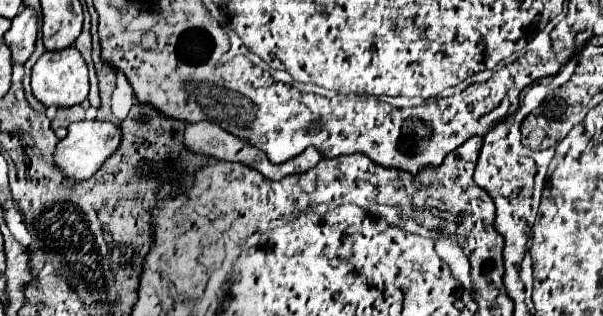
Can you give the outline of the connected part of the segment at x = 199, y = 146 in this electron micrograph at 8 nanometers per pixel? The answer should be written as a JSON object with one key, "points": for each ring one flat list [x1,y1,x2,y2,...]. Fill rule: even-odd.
{"points":[[196,122,196,124,188,124,186,126,186,132,184,132,184,148,194,152,194,154,204,154,204,156,212,156,216,160,224,160,224,162,238,162,238,164,244,164,248,168,254,168,258,170,262,176,266,176,268,180,282,180,284,176,290,176,290,174,302,174,310,168,314,168,322,156,318,154,318,150,314,148,306,148,300,156,284,162,284,164,272,164,258,148,254,146,248,146,248,142,228,134,226,130,222,130,220,126,216,126,214,122]]}

